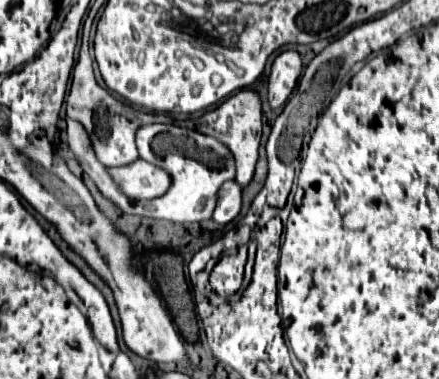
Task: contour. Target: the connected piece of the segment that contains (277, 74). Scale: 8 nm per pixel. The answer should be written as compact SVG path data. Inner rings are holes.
M295 50L281 52L271 66L268 76L267 99L271 108L279 108L287 102L289 94L293 92L297 78L301 74L301 58Z

